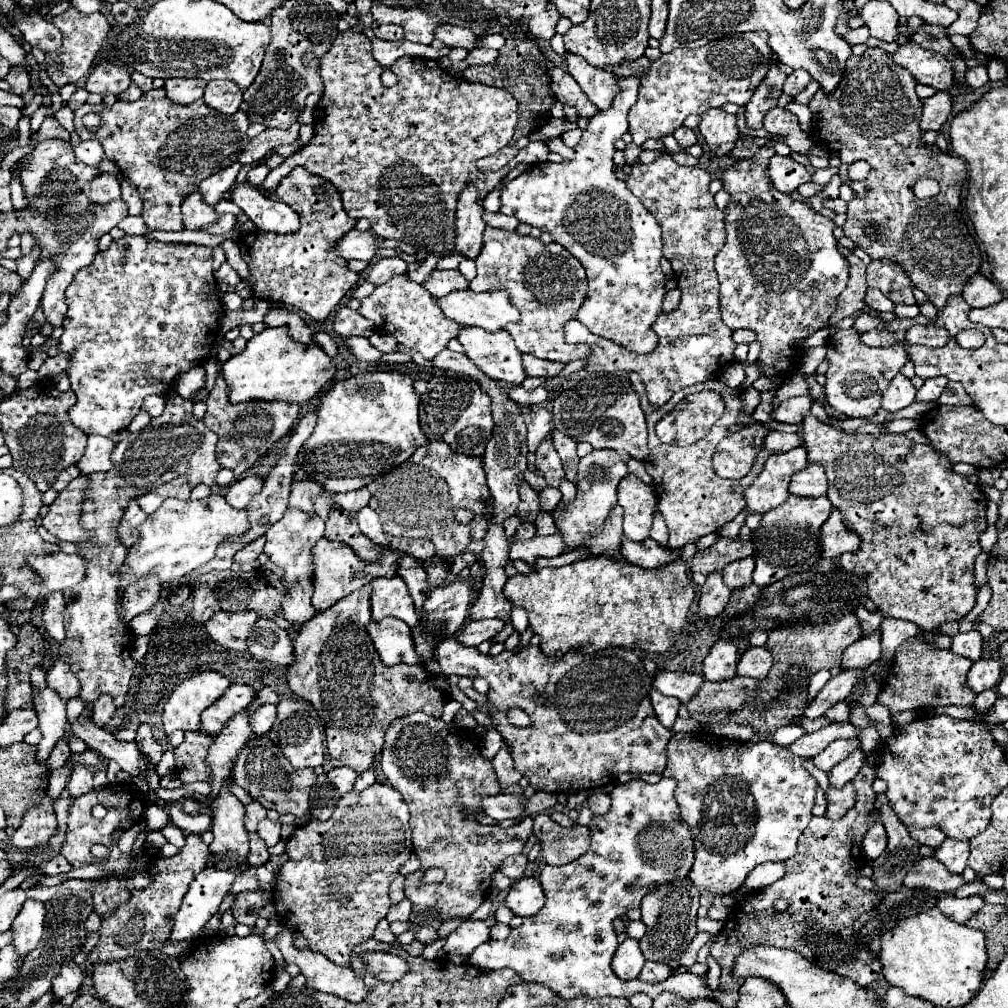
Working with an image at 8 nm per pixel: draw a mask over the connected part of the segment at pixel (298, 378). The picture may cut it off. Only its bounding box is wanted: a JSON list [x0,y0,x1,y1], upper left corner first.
[221,325,335,403]

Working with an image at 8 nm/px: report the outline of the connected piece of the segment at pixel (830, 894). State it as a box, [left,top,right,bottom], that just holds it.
[711,761,881,991]

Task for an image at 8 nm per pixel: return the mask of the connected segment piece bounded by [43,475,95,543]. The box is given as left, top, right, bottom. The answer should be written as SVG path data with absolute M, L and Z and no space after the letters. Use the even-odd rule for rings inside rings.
M79 475L77 479L73 479L67 489L59 493L53 505L49 505L49 511L43 517L43 527L61 541L81 543L89 541L91 535L95 535L93 531L87 531L79 525L87 493L87 479L89 475Z

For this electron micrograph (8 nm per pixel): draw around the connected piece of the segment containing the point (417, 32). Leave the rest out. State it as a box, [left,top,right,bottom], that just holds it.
[371,3,443,45]

